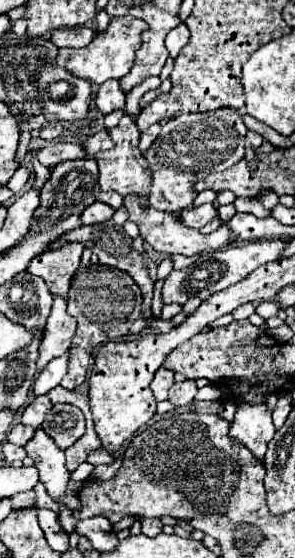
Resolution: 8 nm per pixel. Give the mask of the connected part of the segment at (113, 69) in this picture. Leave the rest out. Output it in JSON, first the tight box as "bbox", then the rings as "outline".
{"bbox":[55,16,147,84],"outline":[[[133,16],[111,18],[107,30],[97,32],[89,46],[85,46],[85,48],[61,48],[57,58],[55,58],[55,64],[67,68],[75,76],[83,76],[85,80],[91,80],[93,84],[103,84],[109,78],[123,78],[131,70],[131,64],[135,62],[135,52],[143,44],[145,30],[147,30],[147,24],[139,18],[133,18]]]}

